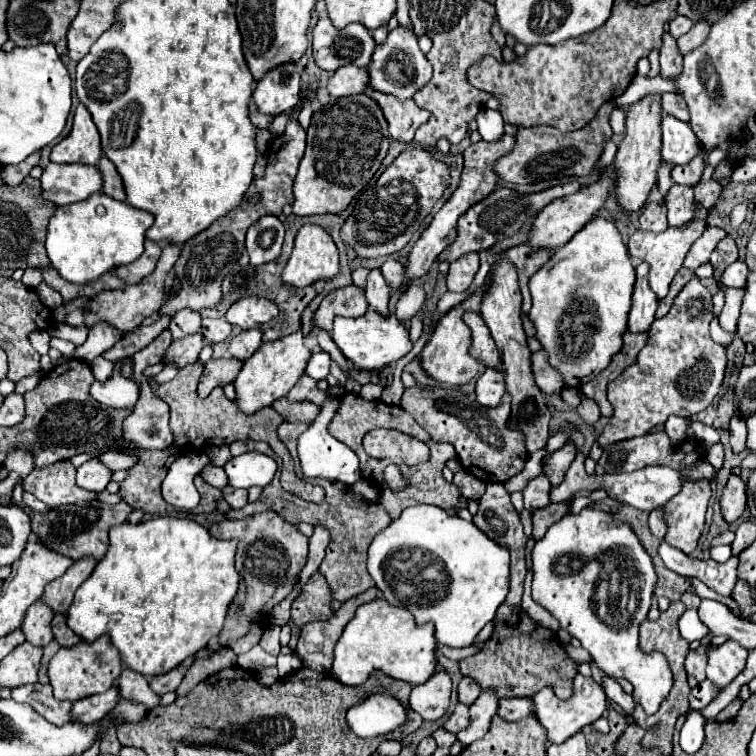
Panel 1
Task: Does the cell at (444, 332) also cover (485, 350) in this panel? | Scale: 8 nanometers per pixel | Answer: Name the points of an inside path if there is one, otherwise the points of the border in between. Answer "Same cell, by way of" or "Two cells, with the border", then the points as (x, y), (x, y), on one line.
Two cells, with the border (465, 311), (462, 318), (465, 325), (470, 329), (472, 341), (471, 347), (469, 347), (470, 354), (473, 356), (473, 359), (476, 359), (486, 368)

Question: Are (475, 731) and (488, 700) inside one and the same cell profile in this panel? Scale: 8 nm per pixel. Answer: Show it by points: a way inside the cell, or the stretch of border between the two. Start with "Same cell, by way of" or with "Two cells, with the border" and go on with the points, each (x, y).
Same cell, by way of (483, 716)

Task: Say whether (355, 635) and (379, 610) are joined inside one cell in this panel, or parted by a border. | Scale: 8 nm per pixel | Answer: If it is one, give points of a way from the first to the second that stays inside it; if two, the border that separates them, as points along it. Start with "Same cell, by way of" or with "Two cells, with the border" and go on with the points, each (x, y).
Same cell, by way of (372, 611)

